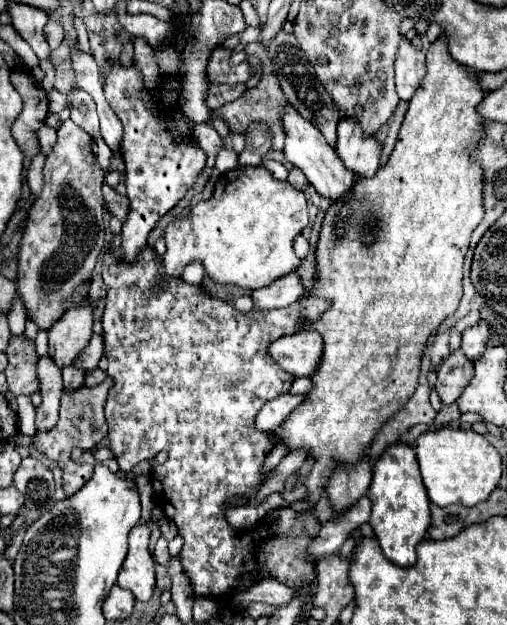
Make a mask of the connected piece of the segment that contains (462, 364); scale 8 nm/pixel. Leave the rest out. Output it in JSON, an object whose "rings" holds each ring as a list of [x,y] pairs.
{"rings":[[[462,349],[452,351],[442,361],[442,365],[438,367],[436,393],[440,395],[444,405],[450,405],[460,397],[460,393],[464,391],[464,385],[468,383],[468,377],[472,377],[472,369],[474,369],[474,361],[468,361]]]}

